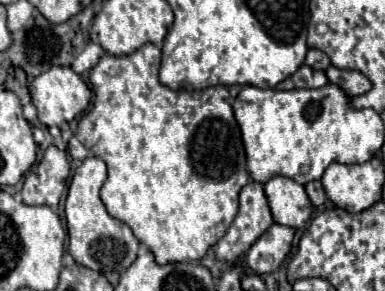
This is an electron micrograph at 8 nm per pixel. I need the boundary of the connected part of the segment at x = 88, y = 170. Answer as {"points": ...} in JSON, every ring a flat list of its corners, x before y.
{"points":[[88,157,76,169,66,197,66,223,68,223,68,237,70,245,68,251,76,263,100,271,100,273,124,273,138,255,138,239,132,235,130,227,106,213,104,203,100,201,100,189,108,177,106,163,98,157]]}

